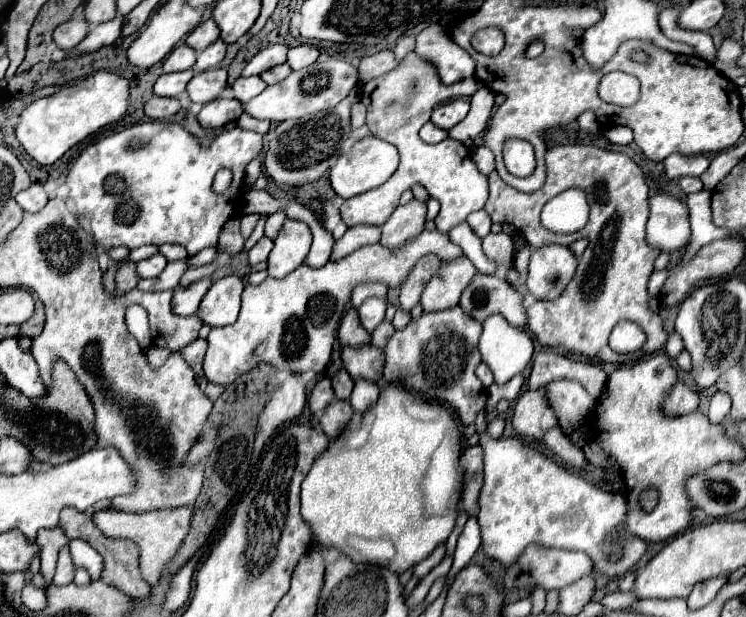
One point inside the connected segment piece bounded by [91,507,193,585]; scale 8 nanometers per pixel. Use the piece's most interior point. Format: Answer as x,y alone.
159,534

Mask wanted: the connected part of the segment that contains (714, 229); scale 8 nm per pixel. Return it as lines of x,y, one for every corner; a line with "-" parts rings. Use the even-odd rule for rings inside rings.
699,191
687,197
687,205
689,205
689,215
691,215
691,231
693,231
693,239
685,248
682,263
686,263
694,257
695,253
715,241
715,239
727,239
729,233
727,229
721,229
713,223
711,219
711,191

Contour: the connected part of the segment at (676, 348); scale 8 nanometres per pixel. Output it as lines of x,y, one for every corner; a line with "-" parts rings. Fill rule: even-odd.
671,333
669,339
667,339
667,343
665,343
665,353
667,353
671,359
675,359
681,351
683,351
683,339
681,339
677,333

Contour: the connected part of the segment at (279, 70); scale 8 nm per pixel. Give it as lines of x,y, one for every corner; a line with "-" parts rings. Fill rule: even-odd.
283,63
283,65
277,65
277,67
269,69
269,71
265,71
265,73
261,75
261,79
263,79
267,85
275,85
275,83
283,81
289,73
291,73
291,67
289,67
287,63

